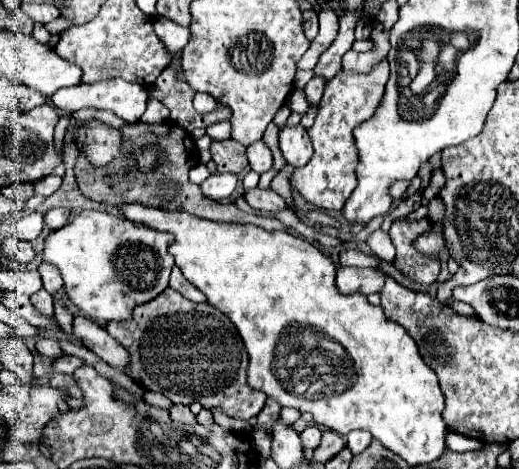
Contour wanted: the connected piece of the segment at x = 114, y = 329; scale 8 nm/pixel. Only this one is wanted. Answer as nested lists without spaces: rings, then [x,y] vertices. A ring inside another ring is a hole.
[[[168,287],[156,299],[138,305],[128,321],[110,321],[106,325],[106,331],[128,349],[132,363],[130,375],[146,391],[158,391],[176,405],[192,405],[196,401],[208,411],[220,409],[222,413],[238,419],[250,419],[264,407],[266,395],[248,385],[248,353],[242,337],[238,335],[238,329],[210,303],[192,303],[190,299]]]

